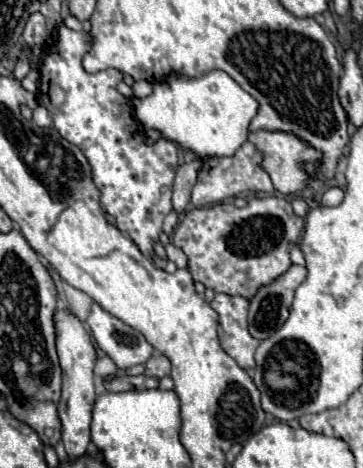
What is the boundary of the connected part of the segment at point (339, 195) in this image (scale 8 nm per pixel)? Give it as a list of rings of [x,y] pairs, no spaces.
[[[328,187],[322,195],[322,205],[326,207],[336,207],[344,199],[344,191],[340,187]]]

